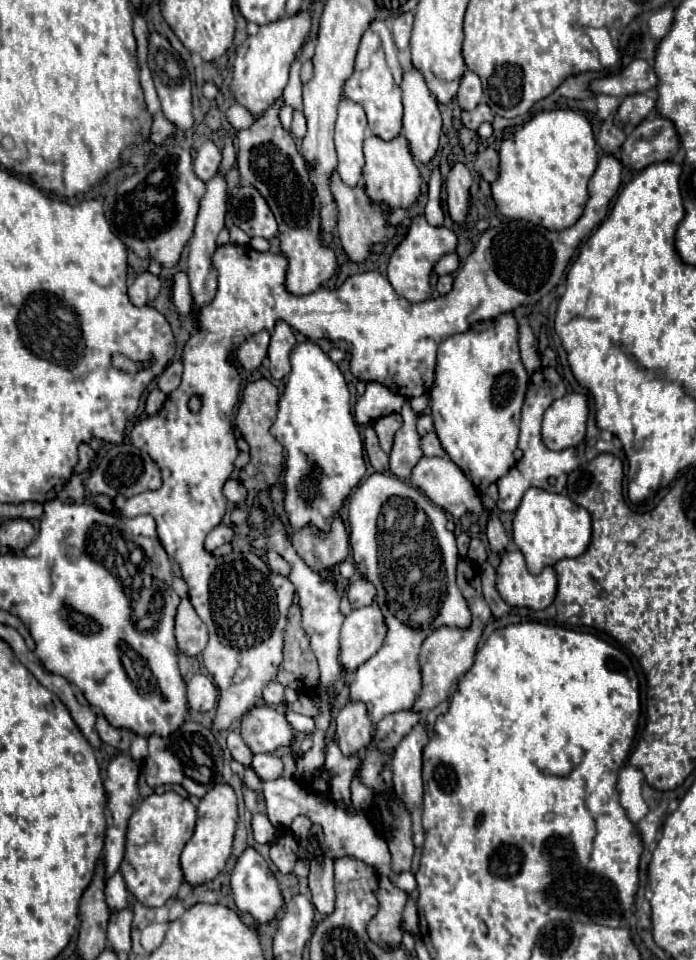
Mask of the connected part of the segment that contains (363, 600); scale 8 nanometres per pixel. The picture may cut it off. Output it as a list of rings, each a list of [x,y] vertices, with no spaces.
[[[364,577],[354,579],[350,583],[350,587],[348,587],[348,599],[352,603],[352,609],[360,609],[360,607],[372,605],[374,603],[374,595],[376,595],[374,585]]]

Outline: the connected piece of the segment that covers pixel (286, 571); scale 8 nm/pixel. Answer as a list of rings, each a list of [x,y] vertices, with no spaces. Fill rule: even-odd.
[[[268,551],[268,565],[270,565],[270,569],[272,569],[274,573],[278,573],[278,575],[284,575],[284,577],[290,575],[290,565],[288,565],[288,561],[282,559],[282,557],[280,557],[278,553],[274,553],[274,551]]]

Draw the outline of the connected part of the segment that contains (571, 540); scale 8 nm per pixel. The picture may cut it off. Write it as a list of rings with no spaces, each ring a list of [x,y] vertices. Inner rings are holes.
[[[530,487],[514,515],[512,539],[526,559],[530,573],[538,575],[546,565],[554,565],[566,557],[578,557],[586,551],[592,535],[590,513],[574,503],[570,497],[558,493],[546,493],[544,489]]]

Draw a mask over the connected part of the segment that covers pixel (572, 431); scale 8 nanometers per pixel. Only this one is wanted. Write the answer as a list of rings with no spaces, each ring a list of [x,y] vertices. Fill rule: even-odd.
[[[568,393],[556,399],[542,419],[542,441],[552,451],[576,447],[586,435],[588,399],[580,393]]]

